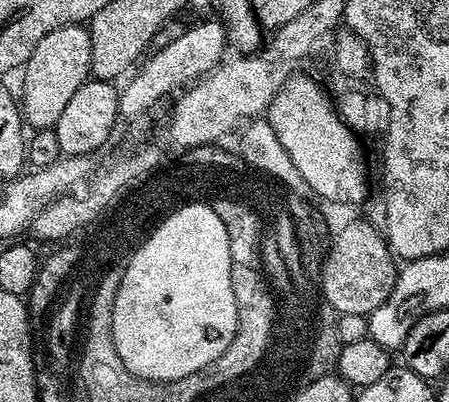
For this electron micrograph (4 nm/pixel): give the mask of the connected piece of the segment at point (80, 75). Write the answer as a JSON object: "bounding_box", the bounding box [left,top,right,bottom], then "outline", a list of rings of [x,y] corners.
{"bounding_box":[19,25,91,131],"outline":[[[84,25],[64,26],[55,28],[55,32],[47,32],[47,36],[43,36],[43,40],[39,40],[35,52],[31,52],[31,60],[27,60],[23,73],[20,75],[22,78],[21,94],[19,90],[19,109],[24,125],[30,131],[51,130],[59,120],[64,106],[70,102],[71,96],[75,96],[75,92],[79,92],[79,88],[83,88],[83,84],[90,81],[91,68],[91,40],[89,31]]]}

